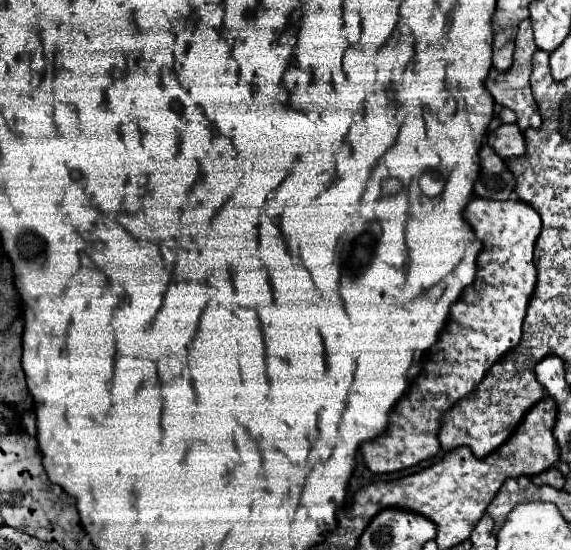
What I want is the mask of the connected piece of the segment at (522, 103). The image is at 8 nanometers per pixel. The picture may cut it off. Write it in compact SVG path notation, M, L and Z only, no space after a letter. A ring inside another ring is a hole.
M525 19L519 23L519 33L517 33L517 39L515 39L515 55L513 55L513 65L507 69L507 71L501 71L495 79L487 81L487 89L489 93L495 97L495 101L503 107L509 107L517 113L517 125L521 127L521 131L529 129L529 127L541 127L541 113L537 109L537 103L531 95L531 83L529 83L529 77L531 77L531 57L533 53L537 51L537 45L533 41L533 31L531 31L531 21Z

